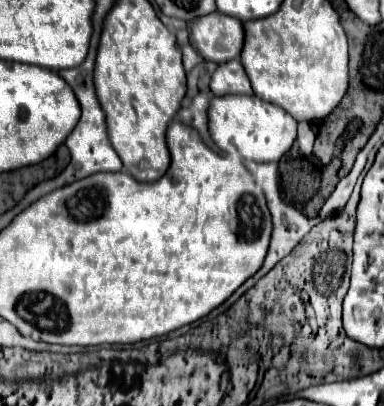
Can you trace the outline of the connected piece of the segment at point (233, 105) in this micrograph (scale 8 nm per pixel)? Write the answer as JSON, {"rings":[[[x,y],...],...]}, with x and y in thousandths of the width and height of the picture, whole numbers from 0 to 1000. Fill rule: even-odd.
{"rings":[[[555,234],[539,268],[539,313],[555,352],[591,382],[622,382],[635,406],[643,397],[721,401],[721,451],[729,456],[724,397],[758,367],[773,328],[773,298],[732,264],[664,234]]]}

